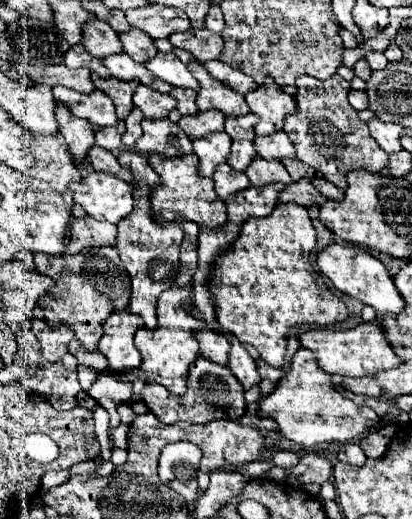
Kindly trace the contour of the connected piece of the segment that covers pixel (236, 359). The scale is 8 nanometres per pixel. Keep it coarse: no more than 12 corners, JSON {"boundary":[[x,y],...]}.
{"boundary":[[230,331],[228,367],[244,389],[258,385],[256,361]]}

